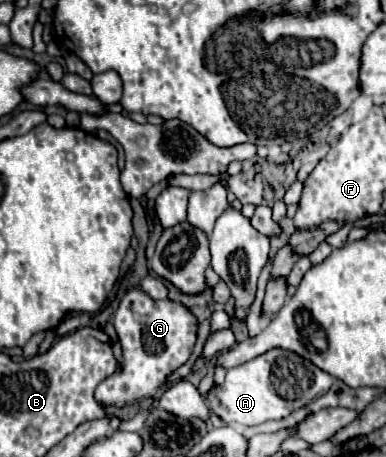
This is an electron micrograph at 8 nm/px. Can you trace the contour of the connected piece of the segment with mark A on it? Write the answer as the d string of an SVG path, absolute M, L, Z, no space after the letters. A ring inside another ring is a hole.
M273 348L241 366L227 370L225 382L213 388L207 396L211 412L223 418L231 426L257 426L267 420L287 418L291 412L321 398L333 384L333 376L311 364L309 360L297 356L295 352Z

